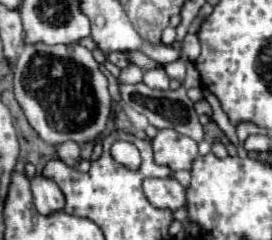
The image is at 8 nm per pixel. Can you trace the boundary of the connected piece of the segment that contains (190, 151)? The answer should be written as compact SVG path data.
M159 130L151 144L155 162L171 170L189 170L197 158L197 142L175 130Z

